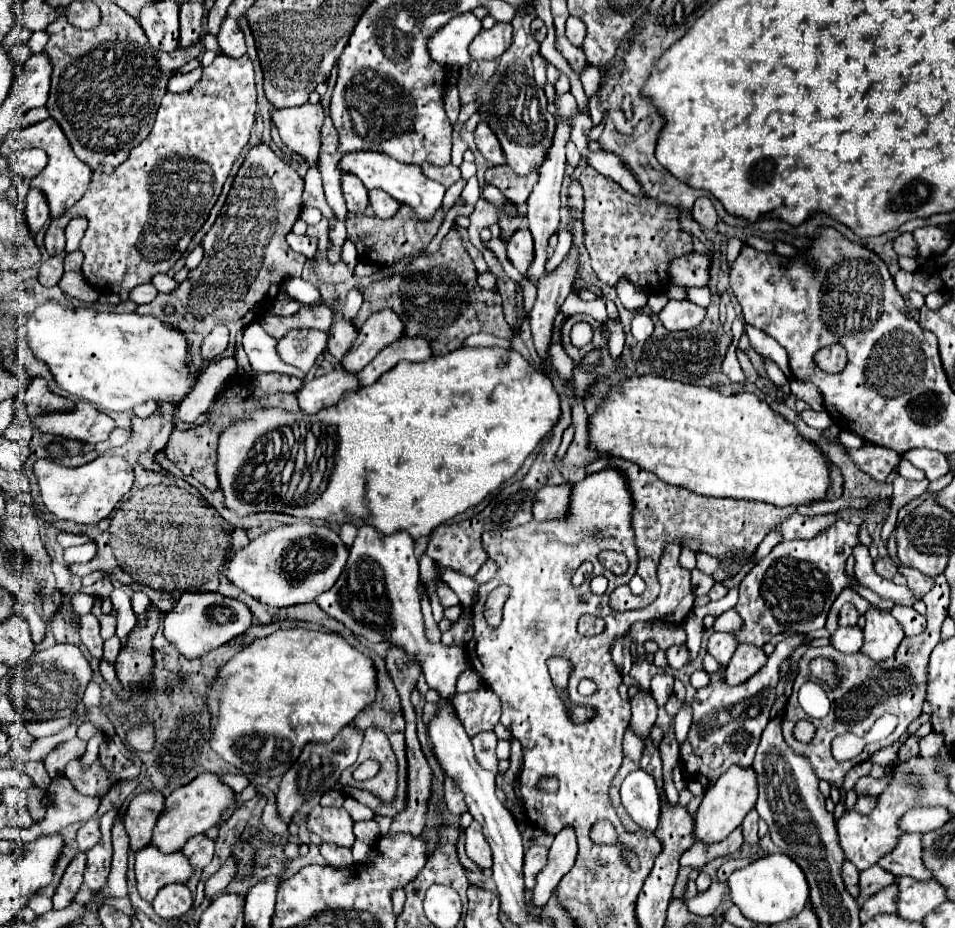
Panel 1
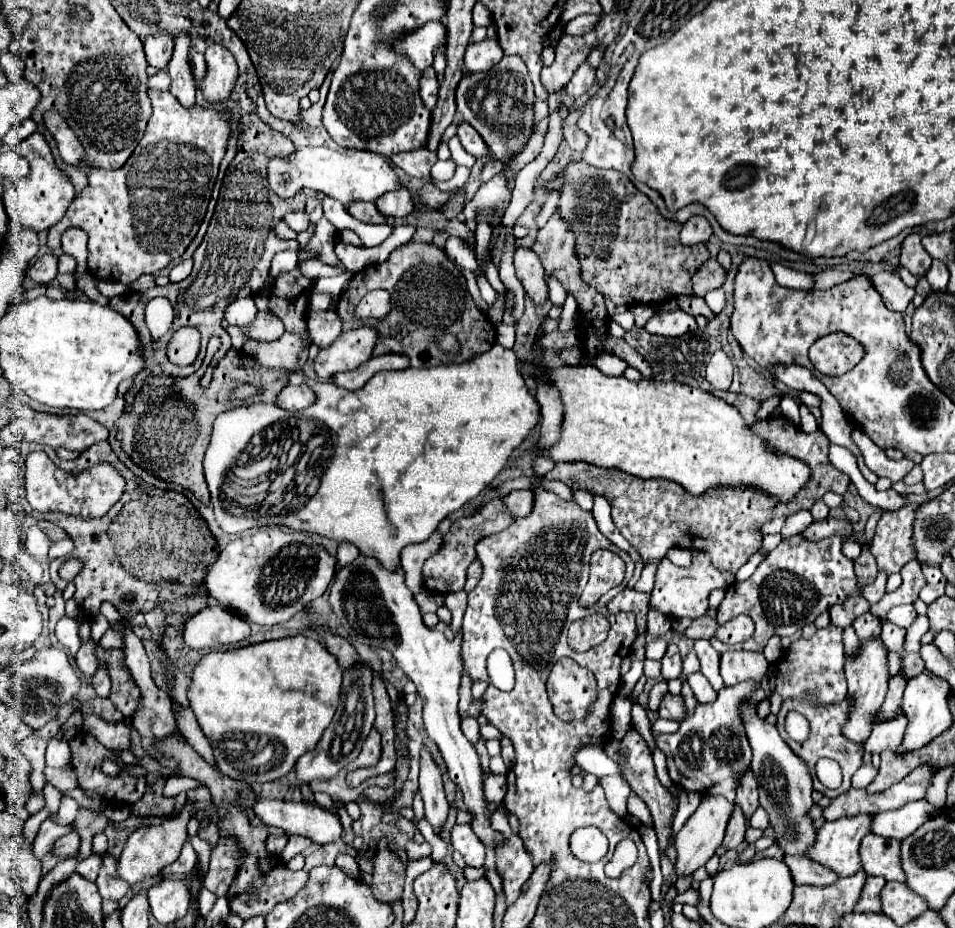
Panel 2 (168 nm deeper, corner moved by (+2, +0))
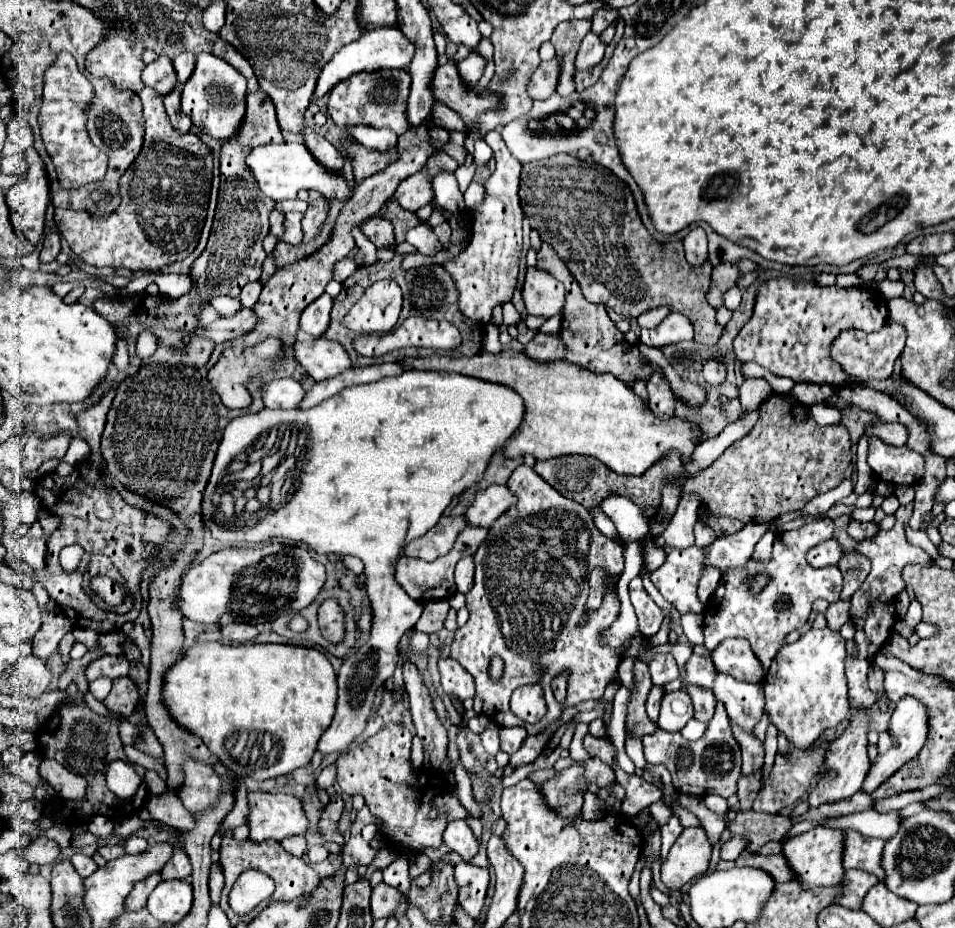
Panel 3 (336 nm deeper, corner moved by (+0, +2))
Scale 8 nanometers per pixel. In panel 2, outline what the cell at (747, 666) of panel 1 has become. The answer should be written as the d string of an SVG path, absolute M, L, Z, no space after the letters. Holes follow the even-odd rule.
M727 651L721 655L721 677L725 685L737 685L747 679L763 679L767 659L757 651Z

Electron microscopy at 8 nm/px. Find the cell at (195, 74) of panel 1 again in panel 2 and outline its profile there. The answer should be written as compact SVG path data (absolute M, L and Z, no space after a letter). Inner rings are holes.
M161 71L159 75L155 75L155 77L151 77L151 79L149 79L149 87L151 87L151 89L167 91L167 89L171 87L171 77L169 77L165 71Z

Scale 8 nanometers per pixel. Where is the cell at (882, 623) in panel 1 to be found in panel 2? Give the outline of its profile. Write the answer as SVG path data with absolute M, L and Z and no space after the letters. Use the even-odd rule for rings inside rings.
M871 635L869 639L861 641L855 655L845 657L845 677L849 685L849 695L853 695L851 715L843 729L843 733L857 743L865 743L873 729L873 717L879 711L885 693L887 693L887 679L889 679L889 661L887 661L887 647L879 635Z

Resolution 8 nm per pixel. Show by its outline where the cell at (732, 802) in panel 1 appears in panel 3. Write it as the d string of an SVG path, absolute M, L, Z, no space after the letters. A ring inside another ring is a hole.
M703 827L685 829L661 865L661 883L667 889L681 889L705 873L709 869L711 849Z

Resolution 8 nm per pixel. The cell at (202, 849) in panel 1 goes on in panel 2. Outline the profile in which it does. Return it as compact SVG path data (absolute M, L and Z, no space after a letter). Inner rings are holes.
M187 841L187 843L183 845L183 851L181 851L179 859L177 859L175 863L171 863L169 867L165 867L165 869L163 869L163 875L165 875L165 877L177 877L177 875L179 875L179 877L185 877L185 875L189 875L189 873L193 871L195 863L197 863L195 849L193 849L191 843Z

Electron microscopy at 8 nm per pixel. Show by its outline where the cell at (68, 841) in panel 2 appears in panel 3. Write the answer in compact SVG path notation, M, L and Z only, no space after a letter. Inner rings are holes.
M37 837L35 841L31 841L31 843L21 851L21 857L23 857L27 863L47 865L47 863L57 861L59 851L61 851L61 849L57 847L55 841L47 839L47 837Z

